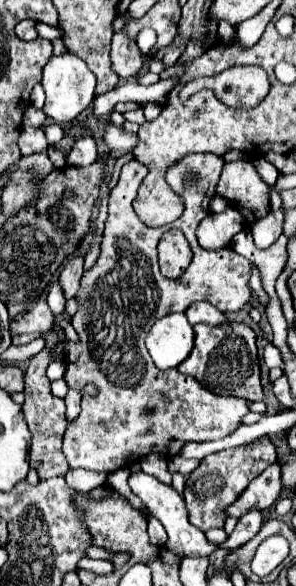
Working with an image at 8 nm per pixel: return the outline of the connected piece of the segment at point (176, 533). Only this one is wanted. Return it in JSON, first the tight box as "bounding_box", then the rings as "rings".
{"bounding_box":[127,472,217,558],"rings":[[[145,472],[131,474],[129,480],[127,480],[127,484],[129,484],[131,492],[145,502],[145,506],[149,508],[149,512],[151,512],[155,518],[159,518],[161,524],[165,526],[167,536],[169,536],[169,540],[167,540],[165,546],[167,546],[171,552],[175,552],[177,556],[185,558],[185,556],[211,556],[211,554],[217,550],[217,544],[207,542],[205,534],[189,522],[189,518],[187,518],[187,508],[185,508],[185,500],[183,500],[171,486],[159,482],[155,476],[149,476],[149,474],[145,474]]]}

